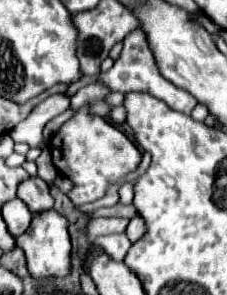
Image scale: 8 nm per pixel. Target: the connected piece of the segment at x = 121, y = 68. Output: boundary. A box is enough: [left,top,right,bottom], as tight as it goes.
[98,28,198,114]

